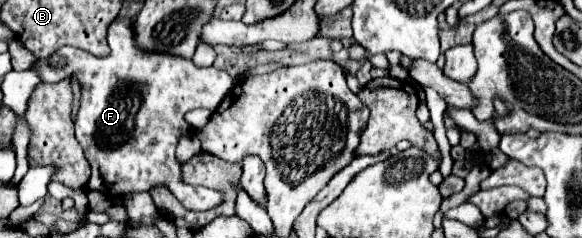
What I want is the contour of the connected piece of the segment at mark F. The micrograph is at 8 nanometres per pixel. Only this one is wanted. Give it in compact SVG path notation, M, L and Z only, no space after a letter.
M118 16L110 26L108 26L108 34L106 34L106 38L108 38L108 46L110 46L110 56L104 56L104 58L98 58L98 56L94 56L94 54L90 54L90 52L84 52L84 50L78 50L78 48L62 48L62 50L58 50L56 54L60 54L60 56L64 56L64 58L68 58L68 66L66 68L50 68L48 66L48 60L38 60L36 64L34 64L34 68L40 72L40 78L42 78L42 82L48 83L58 83L65 78L76 78L76 80L80 80L80 88L82 88L82 94L80 94L80 108L78 108L78 112L76 112L76 118L74 118L74 124L76 124L76 138L78 138L78 142L82 144L82 148L94 148L94 172L92 172L92 176L90 176L90 180L88 180L88 184L86 184L86 188L88 190L98 190L98 192L102 192L102 194L108 194L108 192L112 192L112 198L116 198L116 196L122 196L122 194L126 194L126 192L140 192L140 190L150 190L150 188L154 188L158 182L170 182L170 192L182 202L182 206L184 208L188 208L188 210L196 210L196 212L204 212L204 210L212 210L212 208L216 208L216 206L220 206L222 204L222 200L224 200L224 196L222 196L222 192L218 192L218 190L210 190L210 188L202 188L202 186L188 186L188 184L182 184L180 182L180 164L176 162L176 156L174 156L174 152L176 152L176 144L178 144L178 140L180 140L180 136L184 134L184 132L188 132L188 124L184 122L184 114L188 112L188 110L194 110L194 108L208 108L208 110L216 110L218 108L218 104L222 102L222 98L232 90L232 86L234 86L234 80L232 80L232 76L230 74L226 74L224 70L218 70L218 68L214 68L214 66L210 66L210 68L196 68L194 64L192 64L192 60L188 60L188 58L180 58L180 56L172 56L172 54L160 54L160 52L148 52L148 50L140 50L138 48L138 44L136 44L136 36L134 36L134 28L132 28L132 24L134 24L134 20L132 18L124 18L124 16Z

